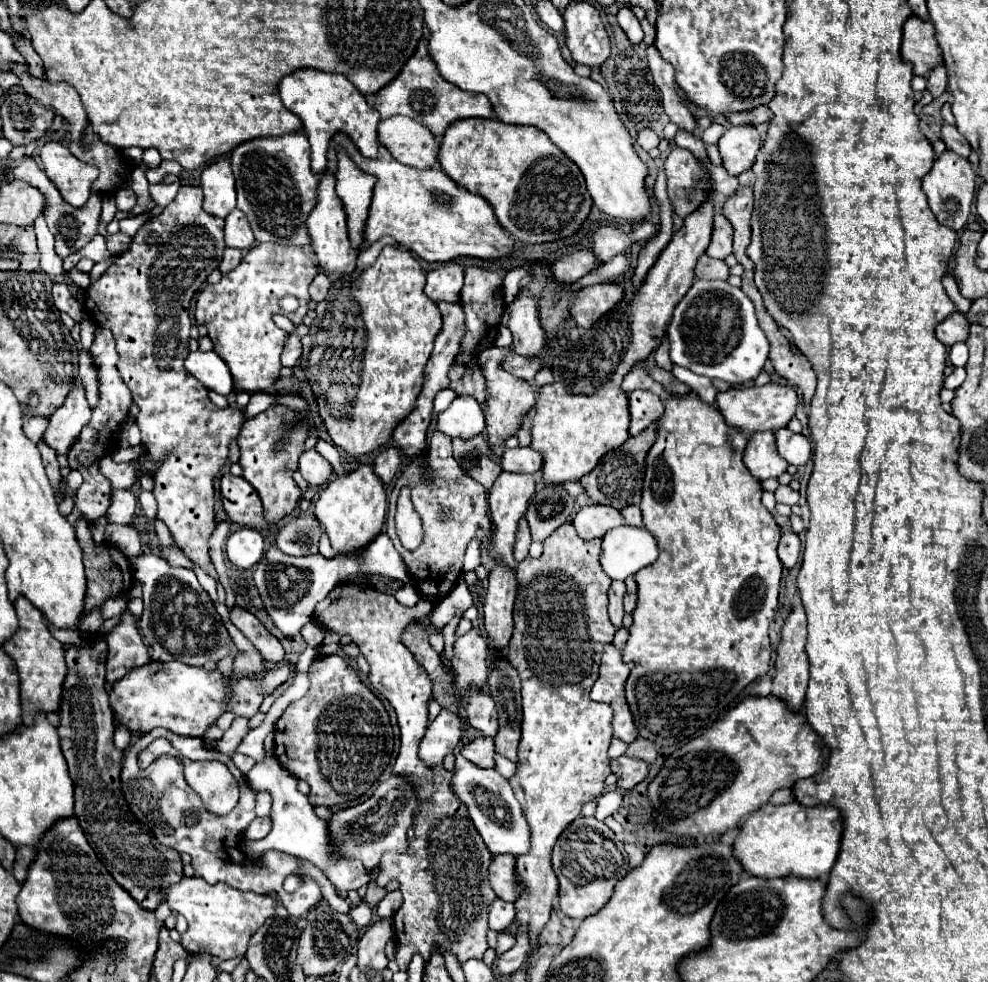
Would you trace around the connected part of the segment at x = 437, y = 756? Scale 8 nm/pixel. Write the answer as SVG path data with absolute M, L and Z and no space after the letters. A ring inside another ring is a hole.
M442 709L442 713L428 725L420 743L420 759L428 765L442 765L446 753L452 753L462 739L462 723L458 715Z

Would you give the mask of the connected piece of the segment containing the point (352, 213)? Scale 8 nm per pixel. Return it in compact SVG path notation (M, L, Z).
M338 149L338 165L332 173L336 177L336 195L340 197L346 211L350 243L354 249L360 249L364 243L362 233L368 219L376 177L358 169L344 149Z

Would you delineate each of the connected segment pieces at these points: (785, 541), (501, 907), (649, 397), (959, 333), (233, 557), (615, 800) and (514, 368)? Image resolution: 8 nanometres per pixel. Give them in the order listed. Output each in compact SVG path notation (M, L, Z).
M788 531L782 533L780 545L778 545L778 557L784 563L784 567L792 569L798 563L798 555L800 555L800 539L796 533Z
M496 899L494 901L494 907L490 907L490 929L496 931L496 933L502 933L506 929L512 927L516 919L516 909L514 909L514 903L506 903L502 899Z
M632 391L630 393L630 435L642 433L650 423L658 421L664 413L662 397L650 391Z
M954 313L942 325L936 327L936 337L946 345L952 347L954 343L966 341L970 335L970 325L966 325L966 317L962 313Z
M240 527L238 531L230 533L226 541L226 555L240 569L254 567L264 555L262 533L250 527Z
M612 789L612 791L604 793L604 795L600 795L600 797L598 797L598 807L596 807L596 815L594 815L594 817L596 817L598 821L604 821L606 817L610 817L610 815L620 807L622 797L624 797L624 793L622 793L620 789Z
M510 353L510 355L502 361L502 365L504 365L504 369L506 369L508 373L512 373L514 377L520 377L520 379L532 383L532 381L534 381L534 375L536 375L538 369L542 367L542 357L540 357L540 359L534 359L534 361L528 361L528 359L522 359L522 357Z

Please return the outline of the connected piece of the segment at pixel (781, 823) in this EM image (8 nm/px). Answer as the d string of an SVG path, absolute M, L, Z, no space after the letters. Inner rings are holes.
M796 801L788 805L766 803L754 811L734 841L734 855L742 867L756 877L806 877L820 879L836 863L842 839L842 817L836 807L804 807Z

